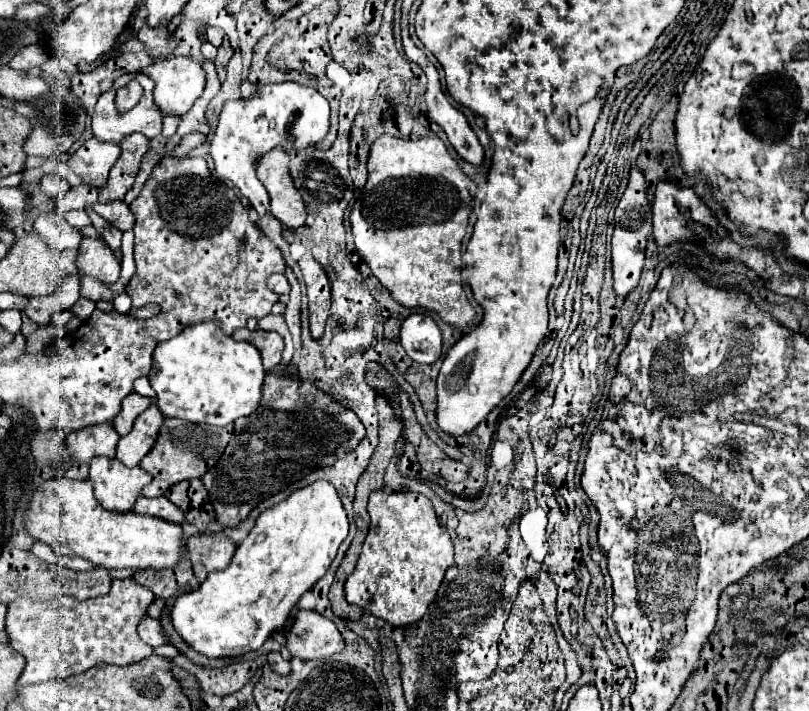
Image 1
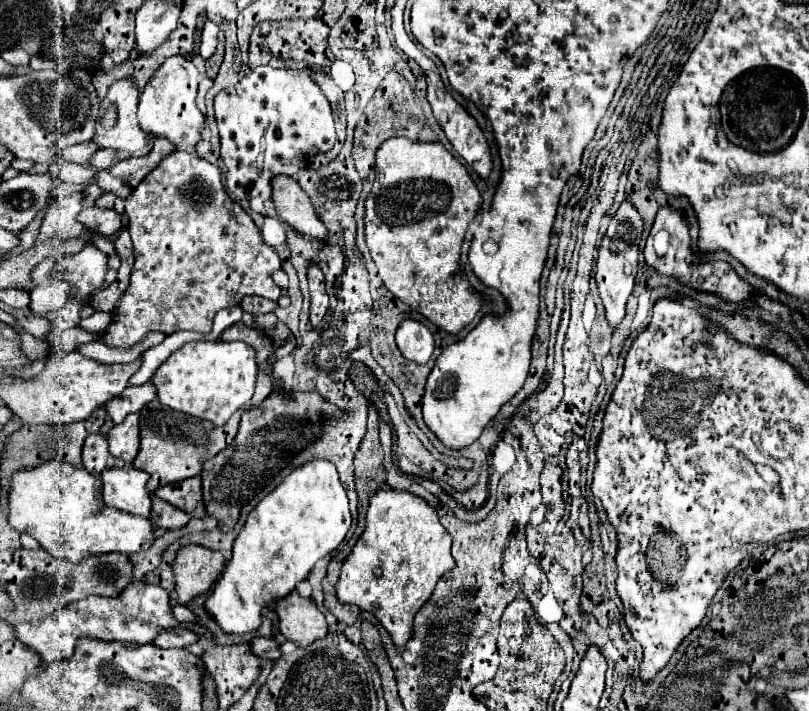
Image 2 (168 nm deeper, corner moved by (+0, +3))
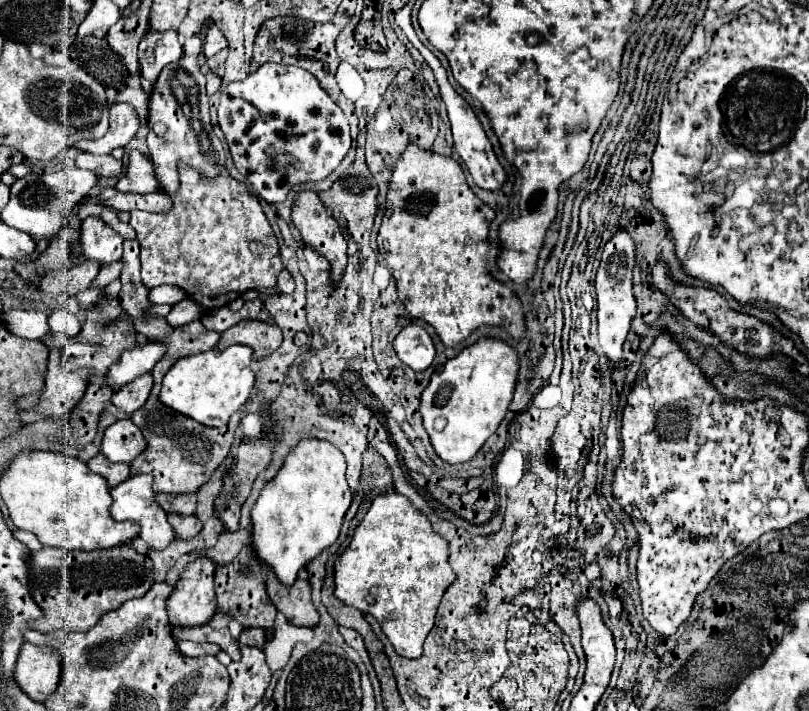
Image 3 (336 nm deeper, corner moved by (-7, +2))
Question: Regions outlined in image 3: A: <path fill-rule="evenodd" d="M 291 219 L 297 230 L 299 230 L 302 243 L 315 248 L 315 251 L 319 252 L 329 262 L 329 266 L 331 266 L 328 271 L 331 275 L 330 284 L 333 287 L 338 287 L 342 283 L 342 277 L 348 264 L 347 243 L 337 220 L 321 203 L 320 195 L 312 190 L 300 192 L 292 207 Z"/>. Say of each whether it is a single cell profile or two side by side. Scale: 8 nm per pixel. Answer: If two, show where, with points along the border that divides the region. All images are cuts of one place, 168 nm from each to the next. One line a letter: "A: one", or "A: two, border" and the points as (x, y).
A: one

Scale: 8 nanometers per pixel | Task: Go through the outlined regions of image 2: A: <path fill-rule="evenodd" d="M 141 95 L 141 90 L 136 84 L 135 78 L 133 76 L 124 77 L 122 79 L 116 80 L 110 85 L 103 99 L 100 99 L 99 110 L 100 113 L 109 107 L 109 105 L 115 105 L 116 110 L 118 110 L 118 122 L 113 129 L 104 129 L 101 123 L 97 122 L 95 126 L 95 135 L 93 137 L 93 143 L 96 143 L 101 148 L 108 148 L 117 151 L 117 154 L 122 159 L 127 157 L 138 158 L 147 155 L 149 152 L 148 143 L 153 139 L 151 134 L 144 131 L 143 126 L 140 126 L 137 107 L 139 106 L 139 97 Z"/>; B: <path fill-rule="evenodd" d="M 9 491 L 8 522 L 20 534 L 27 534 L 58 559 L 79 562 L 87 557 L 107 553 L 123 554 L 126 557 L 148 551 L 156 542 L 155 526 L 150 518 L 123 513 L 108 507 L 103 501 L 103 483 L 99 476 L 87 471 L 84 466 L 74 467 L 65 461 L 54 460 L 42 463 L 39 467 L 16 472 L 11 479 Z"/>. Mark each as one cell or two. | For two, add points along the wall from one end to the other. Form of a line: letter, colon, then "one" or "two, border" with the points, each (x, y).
A: one
B: one

